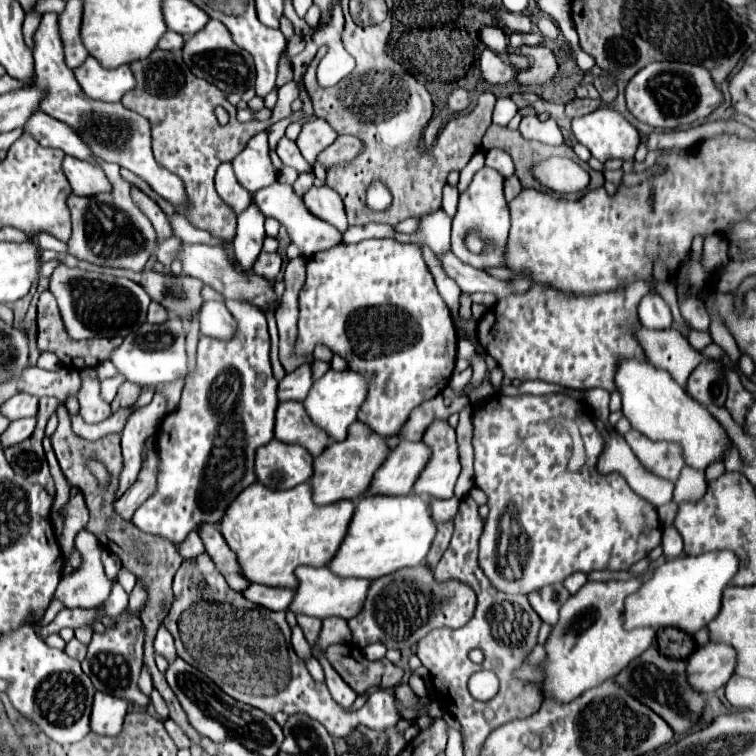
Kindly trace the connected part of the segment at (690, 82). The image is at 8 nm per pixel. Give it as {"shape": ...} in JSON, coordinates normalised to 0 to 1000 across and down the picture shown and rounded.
{"shape":[[[862,82],[852,87],[828,114],[828,140],[839,156],[865,169],[897,169],[918,164],[942,151],[955,135],[955,122],[929,87],[899,82]]]}

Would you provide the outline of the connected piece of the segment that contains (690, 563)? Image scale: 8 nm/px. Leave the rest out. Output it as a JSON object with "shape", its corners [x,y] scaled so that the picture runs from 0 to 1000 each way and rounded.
{"shape":[[[966,728],[881,741],[852,767],[852,775],[847,775],[841,786],[833,786],[825,794],[825,831],[839,833],[847,828],[899,828],[899,833],[918,839],[952,810],[955,783],[974,757],[976,738]]]}

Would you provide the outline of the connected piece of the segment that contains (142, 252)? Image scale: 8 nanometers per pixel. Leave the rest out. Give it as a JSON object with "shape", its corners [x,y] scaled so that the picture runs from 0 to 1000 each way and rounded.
{"shape":[[[159,238],[151,243],[151,254],[127,259],[101,259],[93,257],[90,275],[95,280],[95,312],[87,320],[90,336],[146,354],[167,354],[185,360],[190,357],[196,341],[206,333],[206,307],[198,291],[169,265],[169,241]]]}

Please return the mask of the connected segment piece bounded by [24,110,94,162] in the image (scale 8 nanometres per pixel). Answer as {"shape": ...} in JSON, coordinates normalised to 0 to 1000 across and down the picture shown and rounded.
{"shape":[[[50,146],[42,156],[37,156],[37,167],[32,172],[37,172],[37,177],[42,177],[45,185],[56,193],[79,196],[90,206],[98,206],[114,214],[124,214],[119,209],[122,206],[119,196],[108,188],[108,183],[101,175],[95,175],[93,167],[87,167],[79,159],[63,156],[63,151],[58,151],[56,146]]]}

